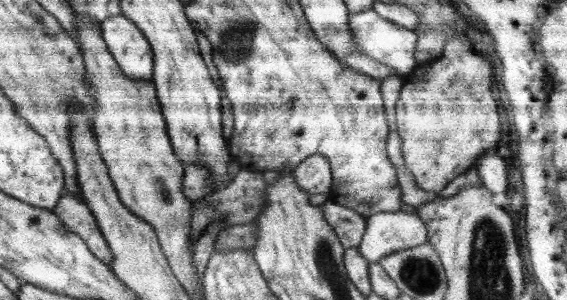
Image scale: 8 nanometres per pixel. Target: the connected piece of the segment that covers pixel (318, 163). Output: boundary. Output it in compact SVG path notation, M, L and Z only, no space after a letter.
M311 155L290 173L293 182L305 193L329 194L332 185L332 170L325 155Z

